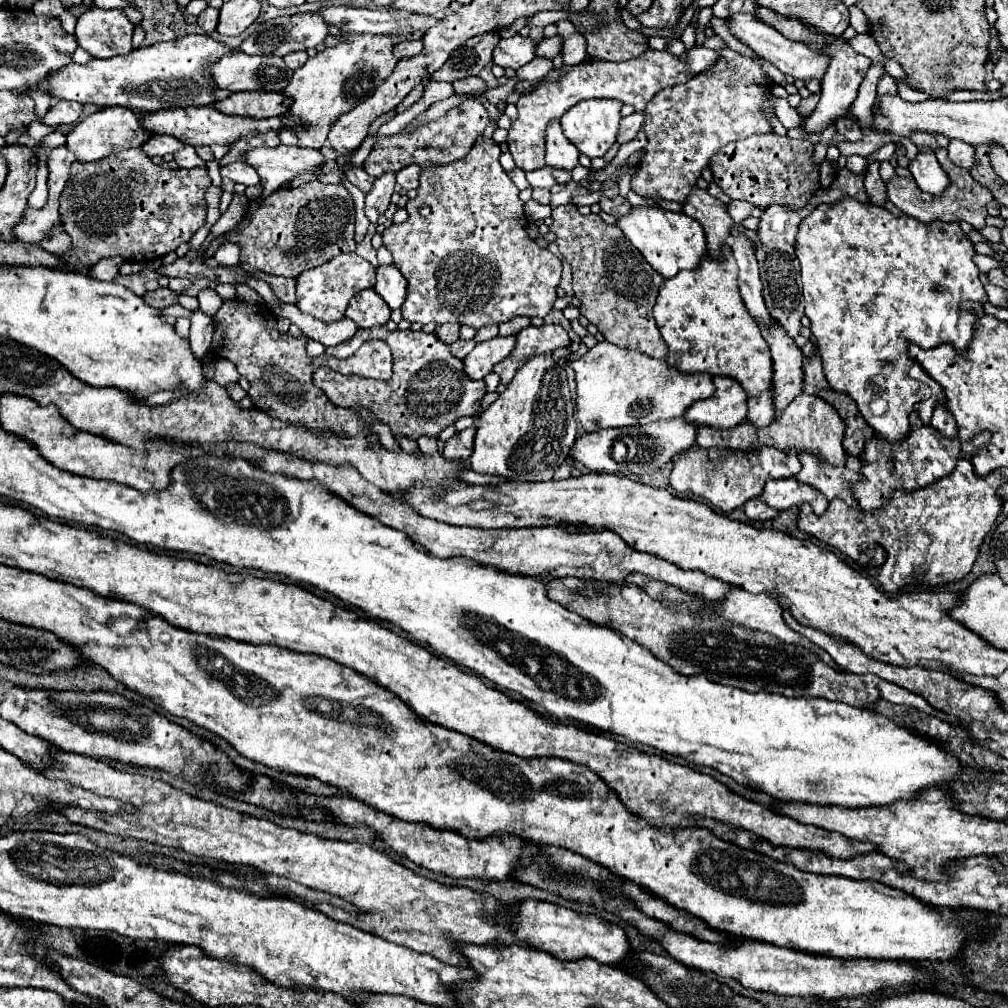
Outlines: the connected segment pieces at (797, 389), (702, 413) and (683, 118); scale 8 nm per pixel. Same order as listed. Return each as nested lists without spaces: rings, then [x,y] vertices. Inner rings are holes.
[[[772,320],[768,330],[762,330],[764,340],[770,344],[772,362],[774,362],[774,408],[776,416],[784,412],[784,408],[802,394],[804,386],[804,370],[802,370],[802,350],[794,344],[784,328]]]
[[[714,376],[716,392],[692,404],[684,412],[684,420],[694,426],[710,426],[716,430],[730,430],[746,420],[746,394],[736,380]]]
[[[728,46],[716,50],[716,54],[716,62],[702,74],[696,74],[686,84],[664,88],[648,102],[642,124],[648,144],[632,176],[632,192],[644,198],[684,204],[686,194],[698,182],[702,170],[710,166],[716,150],[724,148],[728,142],[750,138],[752,134],[772,132],[770,120],[762,110],[766,100],[770,100],[772,108],[778,100],[770,94],[772,78],[754,58],[738,54]]]

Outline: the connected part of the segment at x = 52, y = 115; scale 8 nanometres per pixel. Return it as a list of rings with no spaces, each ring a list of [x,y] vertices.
[[[60,100],[56,102],[48,114],[40,120],[48,126],[60,126],[60,124],[76,124],[78,118],[82,114],[82,104],[80,102],[68,102],[68,100]]]

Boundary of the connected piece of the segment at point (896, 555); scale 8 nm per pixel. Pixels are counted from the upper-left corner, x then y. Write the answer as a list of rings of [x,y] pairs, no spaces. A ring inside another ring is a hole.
[[[958,460],[948,478],[916,492],[894,492],[888,504],[874,514],[850,508],[838,498],[830,502],[824,516],[816,516],[812,508],[804,504],[798,514],[798,528],[844,552],[868,576],[878,580],[888,594],[908,584],[942,586],[962,580],[972,570],[980,542],[1002,510],[997,492],[999,482],[1004,482],[1001,469],[980,477],[974,474],[972,462]]]

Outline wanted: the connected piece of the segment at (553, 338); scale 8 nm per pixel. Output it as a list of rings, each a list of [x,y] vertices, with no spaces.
[[[528,326],[516,334],[516,346],[512,354],[494,366],[494,372],[500,376],[502,384],[508,384],[516,370],[524,366],[532,356],[548,352],[548,350],[558,350],[558,348],[568,348],[570,338],[568,332],[562,326]]]

